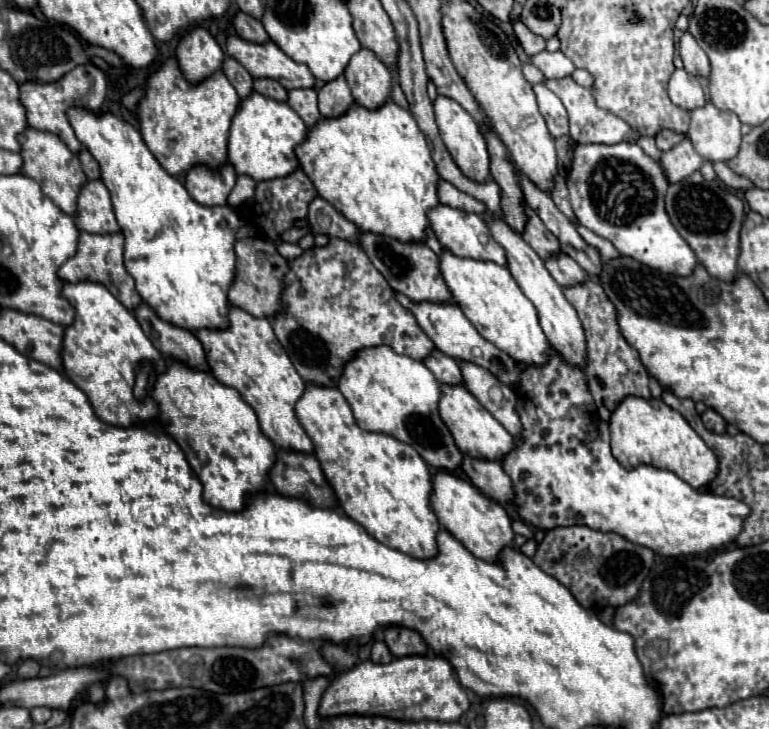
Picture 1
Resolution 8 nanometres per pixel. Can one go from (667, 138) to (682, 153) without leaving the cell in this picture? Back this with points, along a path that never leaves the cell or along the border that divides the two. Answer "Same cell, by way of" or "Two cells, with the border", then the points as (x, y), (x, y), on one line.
Two cells, with the border (654, 137), (657, 148), (661, 152), (668, 152), (673, 146), (687, 139)

